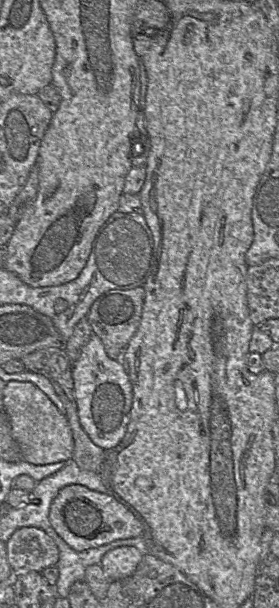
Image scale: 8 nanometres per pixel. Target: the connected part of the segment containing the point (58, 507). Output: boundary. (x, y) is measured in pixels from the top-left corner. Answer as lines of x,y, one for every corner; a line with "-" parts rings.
68,485
59,491
50,506
49,520
57,534
77,552
143,536
143,524
127,507
112,495
82,485

